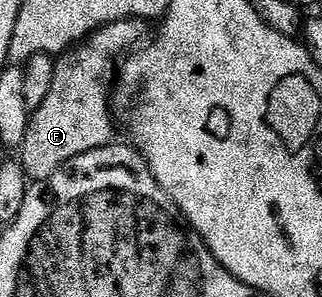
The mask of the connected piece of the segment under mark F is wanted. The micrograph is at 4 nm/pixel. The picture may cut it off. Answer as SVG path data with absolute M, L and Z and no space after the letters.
M132 18L107 22L55 61L48 100L31 113L28 132L20 147L21 164L31 179L45 180L68 160L111 145L114 122L110 119L112 98L108 88L115 85L120 63L143 41L146 26L145 21Z

